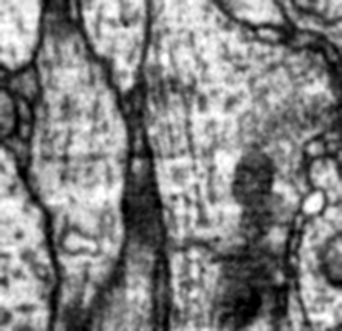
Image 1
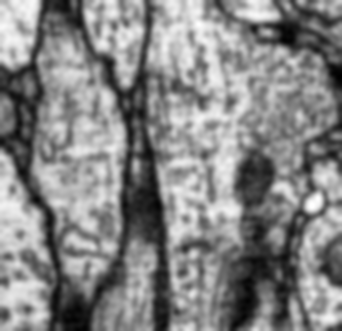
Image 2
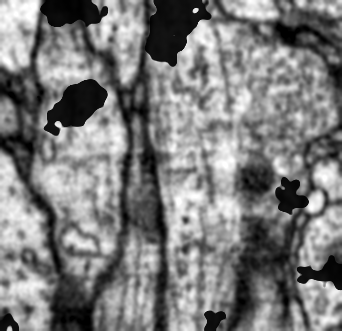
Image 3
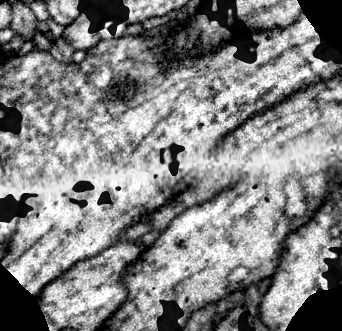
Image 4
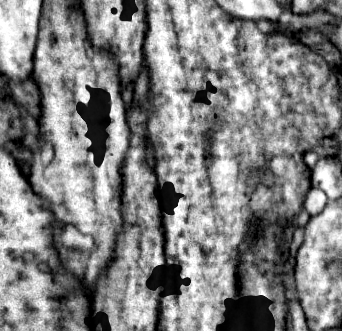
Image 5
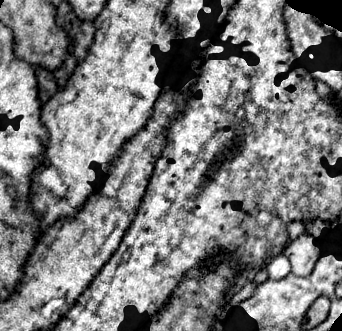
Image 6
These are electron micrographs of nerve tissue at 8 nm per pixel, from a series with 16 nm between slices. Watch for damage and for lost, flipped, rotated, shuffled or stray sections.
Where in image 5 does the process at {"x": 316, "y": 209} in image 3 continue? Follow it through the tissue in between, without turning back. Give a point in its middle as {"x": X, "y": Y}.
{"x": 315, "y": 202}

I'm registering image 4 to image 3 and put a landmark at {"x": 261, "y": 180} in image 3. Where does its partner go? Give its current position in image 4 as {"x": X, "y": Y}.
{"x": 124, "y": 85}

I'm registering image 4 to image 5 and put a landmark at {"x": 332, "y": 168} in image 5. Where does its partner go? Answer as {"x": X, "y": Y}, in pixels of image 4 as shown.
{"x": 74, "y": 32}

